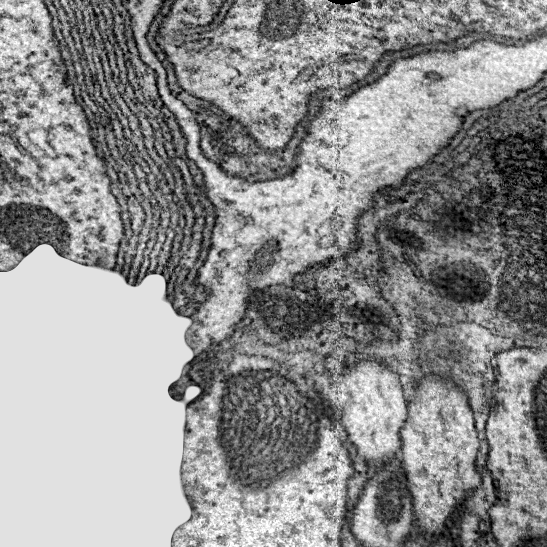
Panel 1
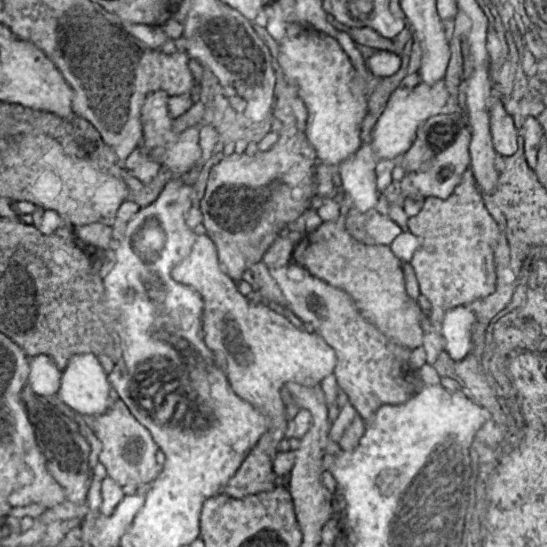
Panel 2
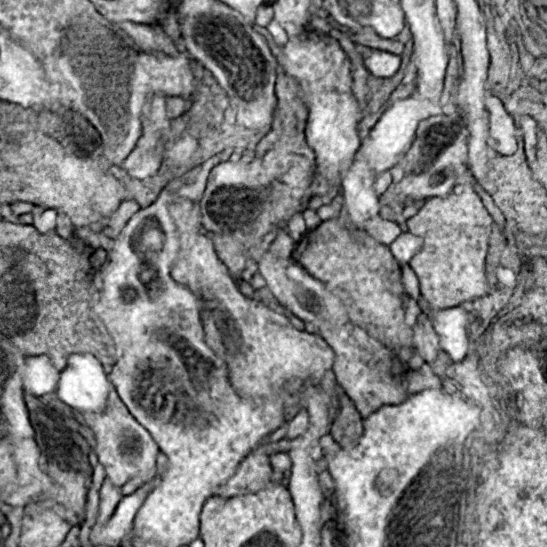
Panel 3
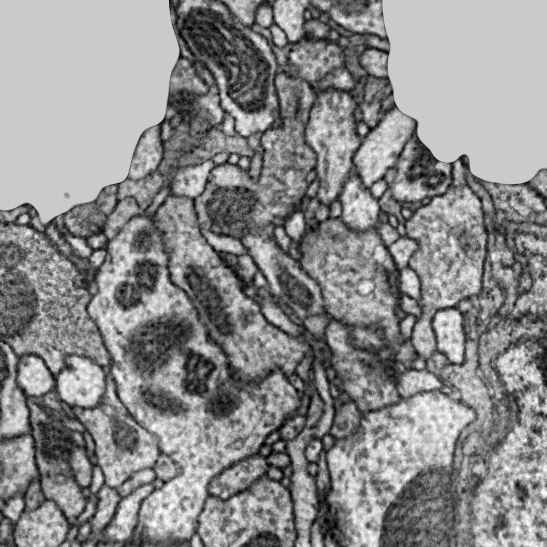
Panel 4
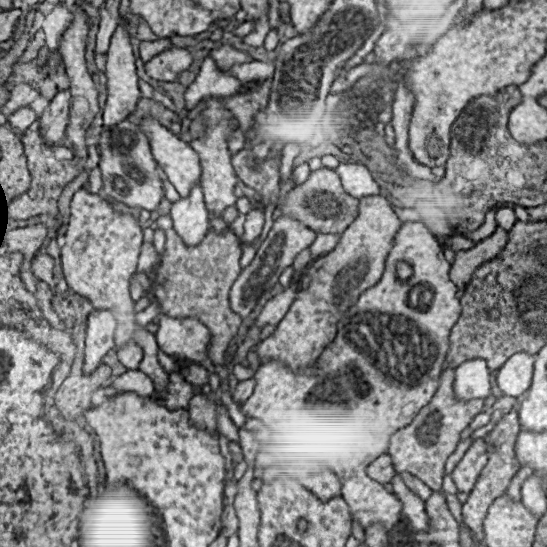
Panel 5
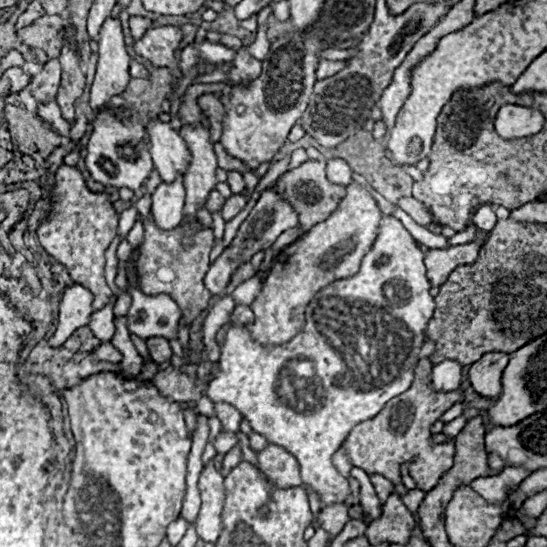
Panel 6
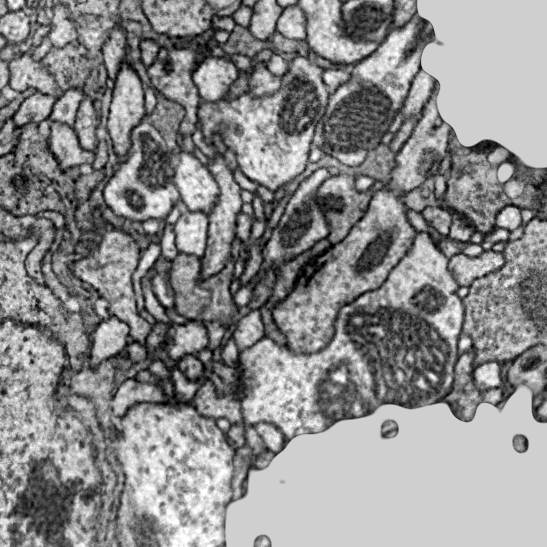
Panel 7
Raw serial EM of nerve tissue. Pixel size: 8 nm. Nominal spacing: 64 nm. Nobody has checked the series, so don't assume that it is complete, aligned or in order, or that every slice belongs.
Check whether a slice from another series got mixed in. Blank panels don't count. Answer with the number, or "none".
1

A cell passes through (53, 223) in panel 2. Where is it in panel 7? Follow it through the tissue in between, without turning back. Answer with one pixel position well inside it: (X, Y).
(510, 218)

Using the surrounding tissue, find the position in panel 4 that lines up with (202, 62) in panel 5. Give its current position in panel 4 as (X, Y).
(344, 62)

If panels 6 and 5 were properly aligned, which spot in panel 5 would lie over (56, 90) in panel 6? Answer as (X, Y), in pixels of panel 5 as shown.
(71, 120)

